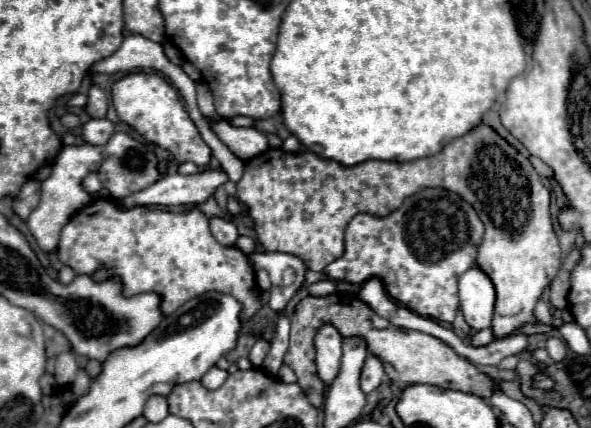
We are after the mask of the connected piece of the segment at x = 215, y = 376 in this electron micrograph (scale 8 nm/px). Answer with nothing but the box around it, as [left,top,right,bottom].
[202,366,228,390]

